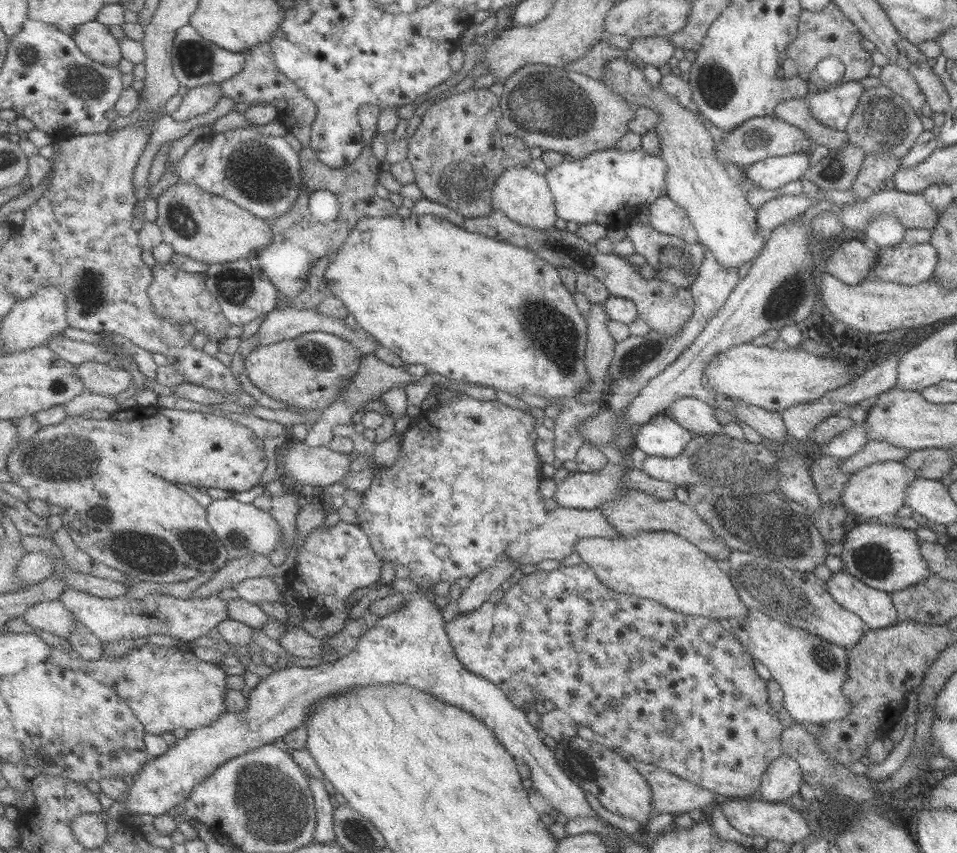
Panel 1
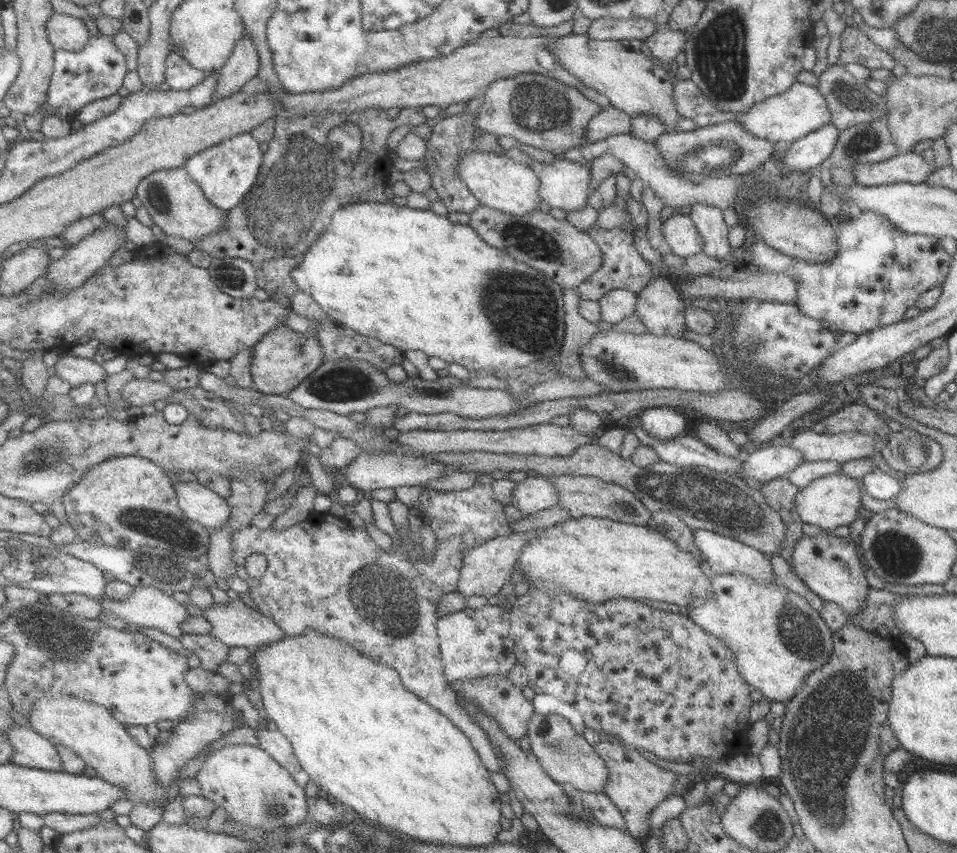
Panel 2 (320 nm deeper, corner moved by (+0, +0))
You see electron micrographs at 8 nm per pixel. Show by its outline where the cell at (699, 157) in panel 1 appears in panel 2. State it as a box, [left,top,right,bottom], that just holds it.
[549,34,681,131]

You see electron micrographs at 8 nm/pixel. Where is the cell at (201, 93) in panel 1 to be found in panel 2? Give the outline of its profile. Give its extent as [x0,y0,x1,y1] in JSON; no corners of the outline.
[215,32,259,102]

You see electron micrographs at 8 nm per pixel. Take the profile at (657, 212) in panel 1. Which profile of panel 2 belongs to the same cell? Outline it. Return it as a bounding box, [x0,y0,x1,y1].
[661,212,704,259]

